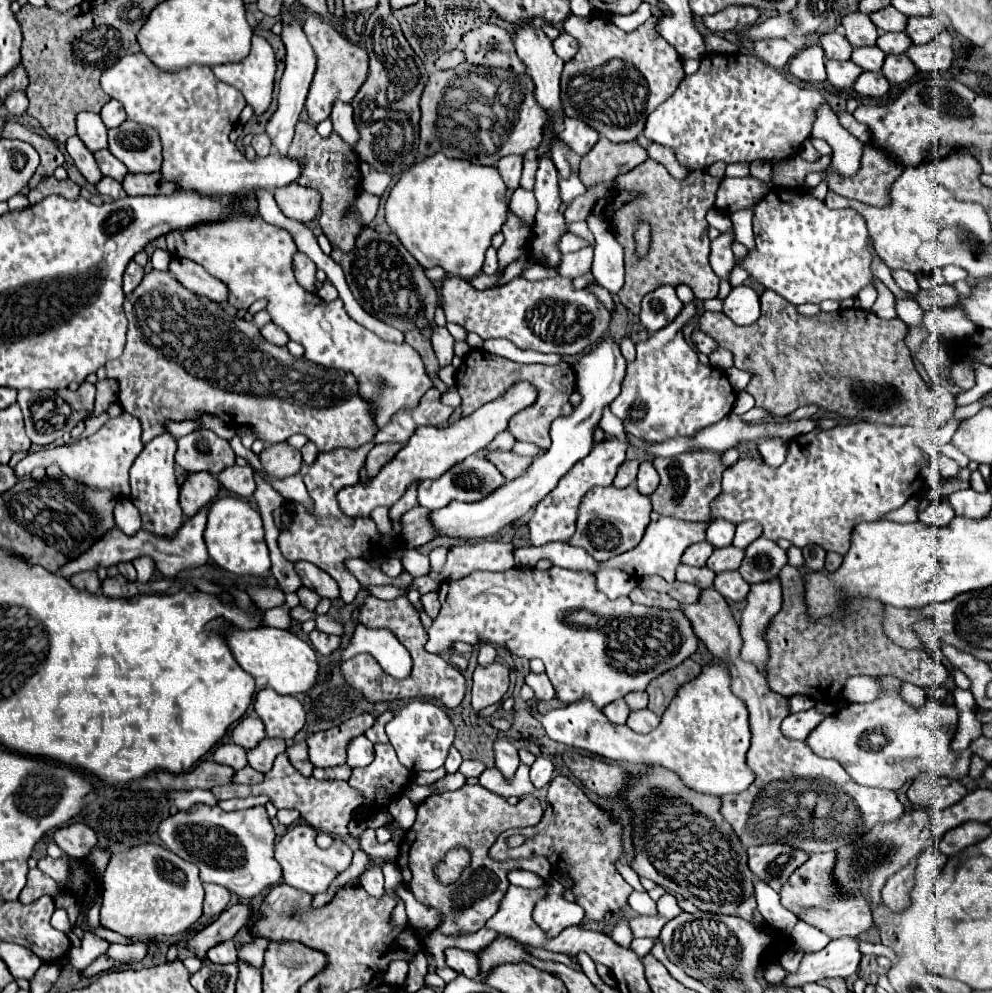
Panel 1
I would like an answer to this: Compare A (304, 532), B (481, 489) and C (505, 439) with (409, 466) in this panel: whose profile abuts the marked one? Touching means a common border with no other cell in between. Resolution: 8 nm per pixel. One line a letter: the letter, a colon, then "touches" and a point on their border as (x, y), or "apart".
A: touches (339, 506)
B: touches (447, 470)
C: touches (490, 441)

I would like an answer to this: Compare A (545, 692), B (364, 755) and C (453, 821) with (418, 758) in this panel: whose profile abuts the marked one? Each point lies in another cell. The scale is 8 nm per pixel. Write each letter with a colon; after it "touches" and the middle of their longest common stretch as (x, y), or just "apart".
A: apart
B: apart
C: apart

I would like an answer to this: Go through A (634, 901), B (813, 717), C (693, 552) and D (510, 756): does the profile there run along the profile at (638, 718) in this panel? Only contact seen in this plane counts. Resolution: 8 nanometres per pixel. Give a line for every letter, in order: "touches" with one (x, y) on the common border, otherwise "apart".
A: apart
B: apart
C: apart
D: apart

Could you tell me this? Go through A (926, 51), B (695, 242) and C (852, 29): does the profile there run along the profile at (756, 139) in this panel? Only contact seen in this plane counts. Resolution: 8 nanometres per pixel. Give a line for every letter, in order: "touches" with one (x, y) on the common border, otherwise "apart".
A: apart
B: touches (698, 170)
C: apart

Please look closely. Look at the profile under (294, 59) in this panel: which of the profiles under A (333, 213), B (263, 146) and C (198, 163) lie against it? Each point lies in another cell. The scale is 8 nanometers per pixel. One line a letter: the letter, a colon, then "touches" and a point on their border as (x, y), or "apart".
A: touches (293, 137)
B: touches (269, 139)
C: touches (278, 153)

